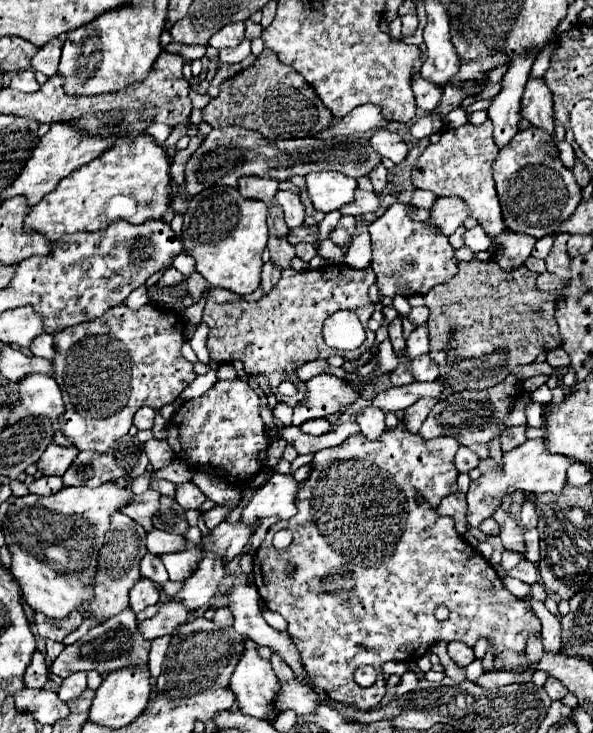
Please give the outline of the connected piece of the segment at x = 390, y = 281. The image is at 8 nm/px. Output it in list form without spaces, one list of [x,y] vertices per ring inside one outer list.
[[[392,204],[378,220],[368,226],[372,236],[372,270],[378,278],[378,290],[382,296],[412,296],[426,294],[434,286],[452,280],[458,274],[458,260],[454,258],[454,248],[438,228],[430,228],[426,222],[416,222],[410,218],[410,212],[416,210],[410,204]]]

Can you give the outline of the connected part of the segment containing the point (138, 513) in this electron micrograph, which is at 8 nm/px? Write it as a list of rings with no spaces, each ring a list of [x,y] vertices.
[[[146,490],[144,494],[136,496],[132,504],[128,504],[124,508],[124,514],[130,516],[132,520],[136,520],[146,532],[152,530],[152,518],[158,510],[158,498],[160,494],[156,490]]]

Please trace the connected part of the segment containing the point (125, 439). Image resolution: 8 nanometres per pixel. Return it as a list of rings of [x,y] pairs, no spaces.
[[[122,436],[118,442],[112,444],[112,448],[104,454],[96,454],[96,452],[80,452],[72,466],[66,470],[66,474],[62,476],[64,486],[100,486],[102,482],[108,480],[118,480],[122,476],[132,476],[138,478],[146,472],[148,468],[148,458],[144,452],[144,444],[136,438],[136,436]]]

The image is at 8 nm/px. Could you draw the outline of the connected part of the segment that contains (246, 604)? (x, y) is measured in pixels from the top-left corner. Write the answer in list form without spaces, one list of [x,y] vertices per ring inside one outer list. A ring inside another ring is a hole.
[[[248,584],[234,586],[234,588],[226,590],[226,596],[228,596],[228,608],[234,614],[234,630],[242,636],[252,638],[258,646],[268,646],[270,650],[278,652],[282,656],[282,660],[294,670],[298,680],[302,680],[304,684],[310,684],[302,676],[300,656],[298,656],[298,650],[294,648],[288,632],[278,632],[266,624],[260,608],[258,608],[260,596],[258,596],[256,586],[248,586]]]

